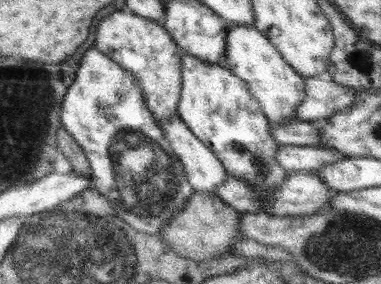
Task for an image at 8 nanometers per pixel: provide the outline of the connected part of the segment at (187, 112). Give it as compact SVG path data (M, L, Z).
M181 53L182 87L177 115L192 131L192 134L208 146L222 162L226 173L243 179L255 191L277 189L289 173L277 164L276 154L279 144L272 139L268 118L264 115L258 100L248 91L245 81L220 64L206 64L198 58Z

